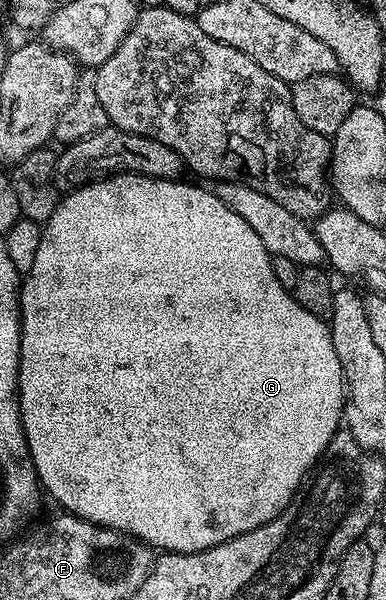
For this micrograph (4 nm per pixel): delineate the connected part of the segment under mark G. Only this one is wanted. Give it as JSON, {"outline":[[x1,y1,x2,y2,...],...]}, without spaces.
{"outline":[[116,173,104,176,89,185,81,185,78,189,70,190,60,200,53,215,43,225,41,247,37,247,37,256,33,267,22,278,19,291,19,319,21,331,21,347,19,348,19,414,23,420,23,434,31,452,31,461,35,465,35,476,42,488,66,512,73,513,83,521,91,521,95,525,102,525,104,529,116,529,122,533,130,533,140,541,159,551,168,553,196,553,205,551,209,547,217,547,237,535,245,535,273,519,277,519,289,507,295,498,295,492,303,484,305,478,315,468,322,458,325,447,333,439,333,435,340,432,341,422,345,417,345,382,341,359,337,359,337,351,333,351,331,326,322,321,317,315,309,315,301,303,285,287,277,281,273,273,272,255,261,243,260,237,251,230,249,223,241,219,234,211,229,211,221,199,210,189,202,189,199,185,186,185,183,179,162,181,156,177,143,177,140,173]]}

